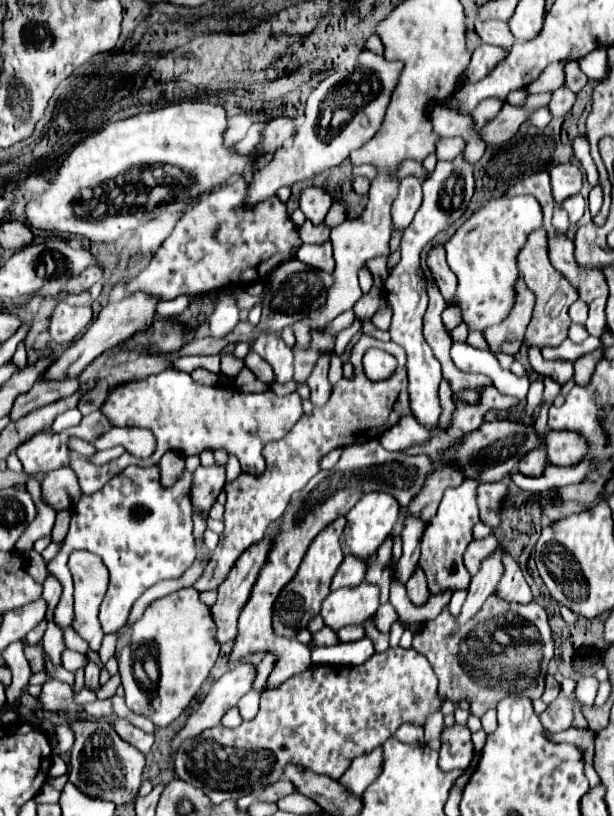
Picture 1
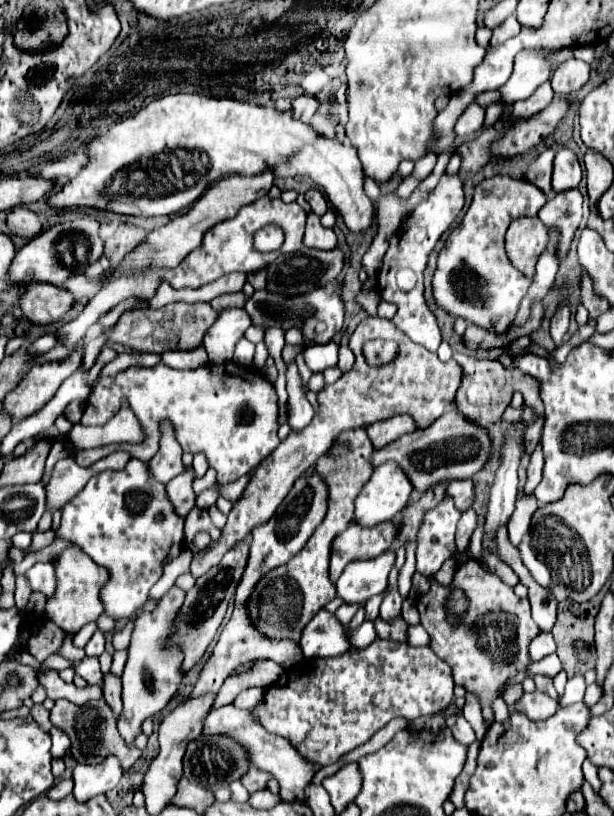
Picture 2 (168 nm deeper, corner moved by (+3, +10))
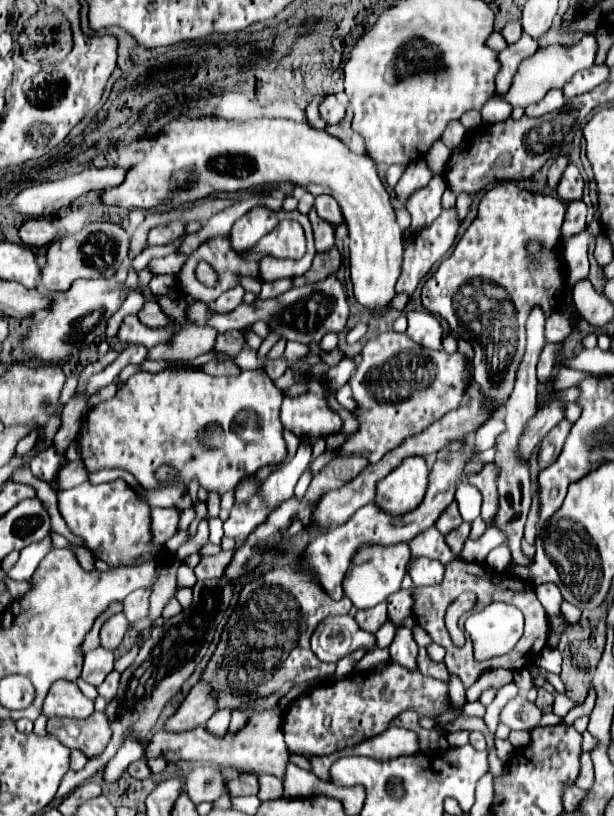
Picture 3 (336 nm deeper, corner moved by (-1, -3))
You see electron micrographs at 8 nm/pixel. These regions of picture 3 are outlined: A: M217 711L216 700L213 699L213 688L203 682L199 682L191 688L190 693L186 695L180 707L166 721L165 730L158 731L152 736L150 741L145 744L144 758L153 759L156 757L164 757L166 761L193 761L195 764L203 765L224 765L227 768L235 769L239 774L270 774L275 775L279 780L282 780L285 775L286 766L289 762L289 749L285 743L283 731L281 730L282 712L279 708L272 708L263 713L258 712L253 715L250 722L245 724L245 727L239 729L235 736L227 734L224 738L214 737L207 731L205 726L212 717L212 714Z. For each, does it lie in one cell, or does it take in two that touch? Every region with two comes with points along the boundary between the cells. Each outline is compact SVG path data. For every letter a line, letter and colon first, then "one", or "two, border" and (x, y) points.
A: two, border (204, 728), (198, 726), (184, 732), (164, 730)

